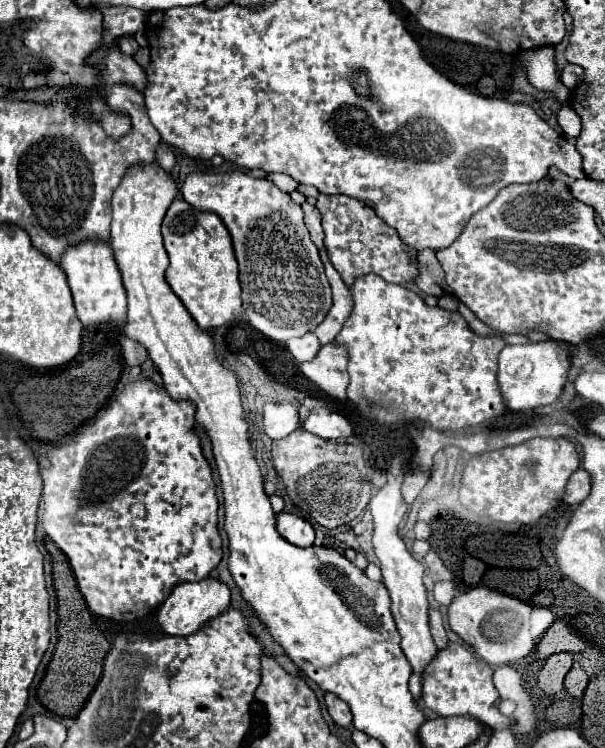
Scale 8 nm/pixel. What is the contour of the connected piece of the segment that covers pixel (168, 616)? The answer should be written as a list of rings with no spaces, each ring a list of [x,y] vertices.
[[[204,578],[200,582],[182,582],[172,590],[166,602],[158,608],[160,626],[172,636],[190,636],[230,606],[230,588],[218,578]]]

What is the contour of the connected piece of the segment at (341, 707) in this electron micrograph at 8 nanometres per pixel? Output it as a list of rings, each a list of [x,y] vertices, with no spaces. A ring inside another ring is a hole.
[[[326,694],[326,700],[324,702],[326,702],[326,708],[328,708],[332,720],[338,726],[342,726],[342,728],[352,726],[352,712],[350,712],[350,706],[344,700],[340,700],[334,694]]]

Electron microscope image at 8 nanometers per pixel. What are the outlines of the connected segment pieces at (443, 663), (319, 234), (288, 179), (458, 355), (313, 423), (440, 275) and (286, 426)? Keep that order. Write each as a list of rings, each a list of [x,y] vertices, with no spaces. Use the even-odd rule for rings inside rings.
[[[450,642],[448,648],[440,650],[422,674],[422,700],[430,710],[438,712],[440,716],[470,716],[488,724],[494,730],[498,730],[500,726],[506,728],[508,718],[500,716],[500,712],[496,710],[500,694],[492,682],[492,674],[494,670],[490,664],[478,660],[468,648]]]
[[[304,202],[302,204],[302,210],[304,210],[304,224],[312,236],[312,242],[318,246],[318,250],[324,250],[324,232],[322,232],[322,226],[320,226],[320,212],[316,206]]]
[[[266,174],[266,178],[270,182],[274,182],[284,192],[292,192],[292,190],[298,188],[298,182],[292,176],[288,176],[288,174]]]
[[[376,274],[356,278],[350,286],[350,294],[354,300],[352,314],[334,342],[348,350],[348,400],[360,414],[390,430],[424,422],[438,432],[460,432],[504,414],[506,406],[496,382],[496,358],[506,346],[502,336],[480,336],[472,332],[460,312],[440,306],[430,308],[416,292],[400,284],[384,282],[384,278]]]
[[[316,408],[310,412],[302,428],[310,430],[312,434],[324,438],[324,440],[344,440],[352,436],[352,424],[338,412],[332,412],[328,408]]]
[[[420,250],[418,252],[418,270],[420,270],[420,274],[416,276],[414,282],[424,294],[432,294],[432,296],[440,298],[448,292],[444,272],[442,272],[440,262],[436,260],[434,250]]]
[[[288,402],[264,404],[264,430],[272,440],[288,436],[298,426],[300,426],[298,410],[292,404],[288,404]]]

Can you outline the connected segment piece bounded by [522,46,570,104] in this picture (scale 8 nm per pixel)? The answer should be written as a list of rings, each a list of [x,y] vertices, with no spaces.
[[[544,46],[542,50],[528,50],[522,54],[524,66],[528,70],[528,80],[538,90],[550,90],[564,104],[568,100],[568,88],[558,82],[556,66],[554,66],[554,50]]]

